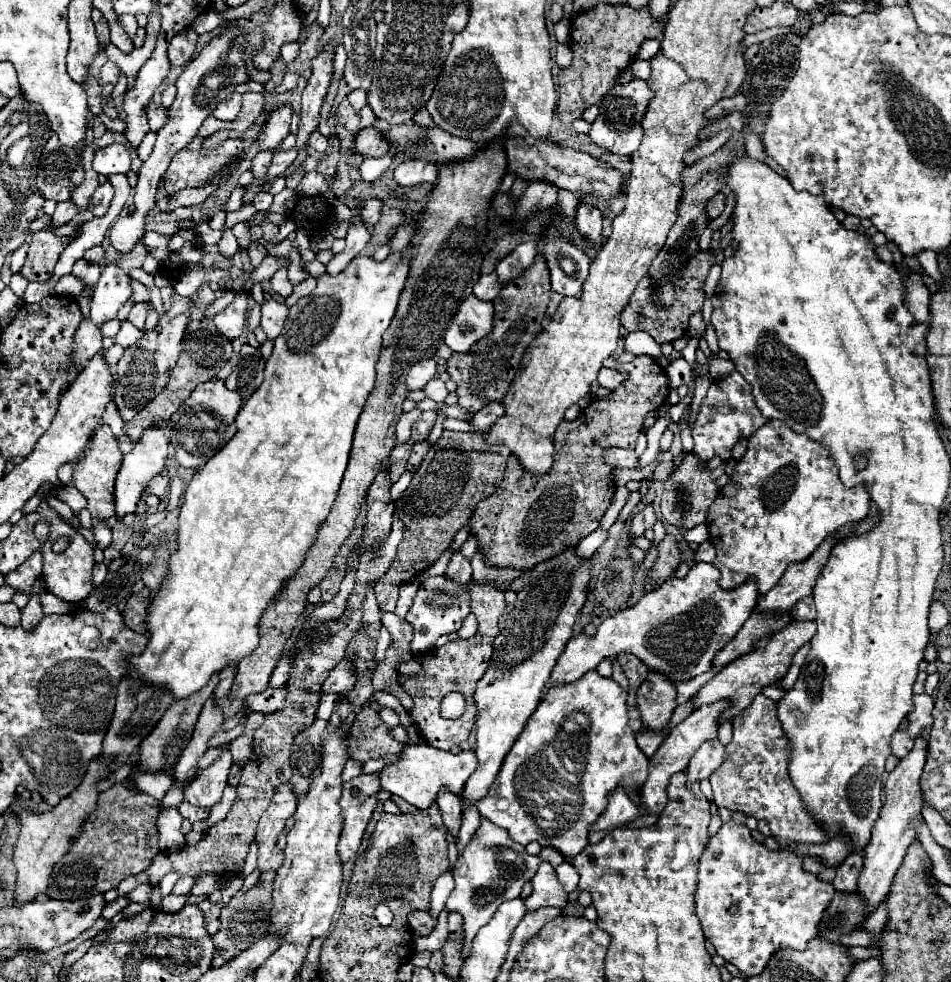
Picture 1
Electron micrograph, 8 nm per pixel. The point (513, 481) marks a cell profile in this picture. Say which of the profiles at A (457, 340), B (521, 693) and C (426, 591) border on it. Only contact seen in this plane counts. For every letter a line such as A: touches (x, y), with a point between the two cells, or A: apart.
A: apart
B: touches (553, 557)
C: apart

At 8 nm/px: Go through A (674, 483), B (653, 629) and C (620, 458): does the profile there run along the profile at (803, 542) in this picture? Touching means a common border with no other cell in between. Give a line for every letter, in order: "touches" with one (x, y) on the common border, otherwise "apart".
A: touches (709, 505)
B: touches (738, 584)
C: apart

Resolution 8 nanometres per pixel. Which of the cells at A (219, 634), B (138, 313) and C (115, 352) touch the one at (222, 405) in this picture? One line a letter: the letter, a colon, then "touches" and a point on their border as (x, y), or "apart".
A: touches (229, 439)
B: apart
C: apart

